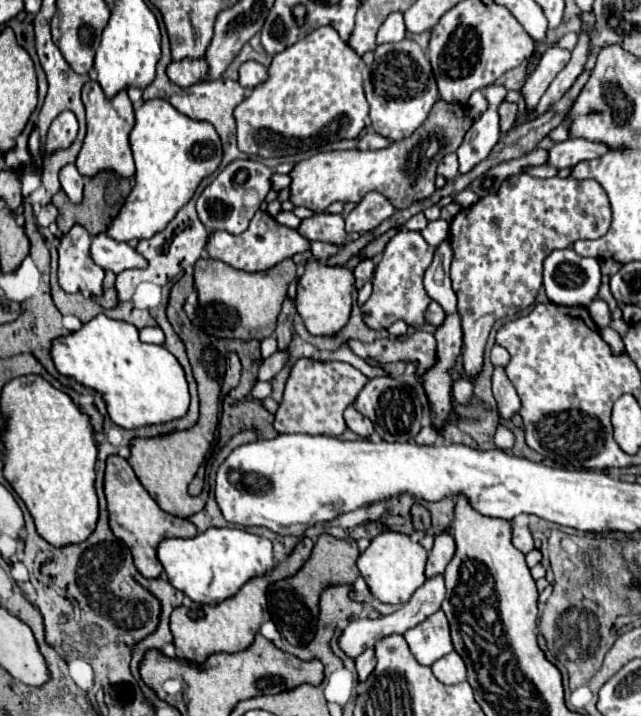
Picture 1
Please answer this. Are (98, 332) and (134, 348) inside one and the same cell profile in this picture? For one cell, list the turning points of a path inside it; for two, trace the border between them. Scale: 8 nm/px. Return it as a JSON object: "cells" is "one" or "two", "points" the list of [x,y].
{"cells":"one","points":[[117,336]]}

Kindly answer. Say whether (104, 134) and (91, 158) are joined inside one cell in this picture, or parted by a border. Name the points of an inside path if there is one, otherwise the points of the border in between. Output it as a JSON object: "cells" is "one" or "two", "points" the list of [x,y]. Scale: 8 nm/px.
{"cells":"one","points":[[99,148]]}

